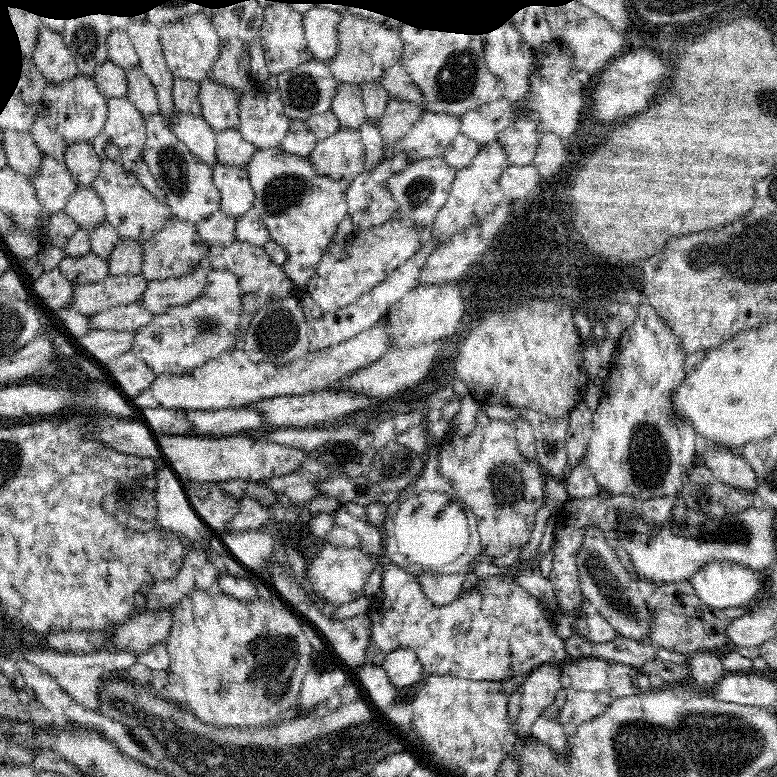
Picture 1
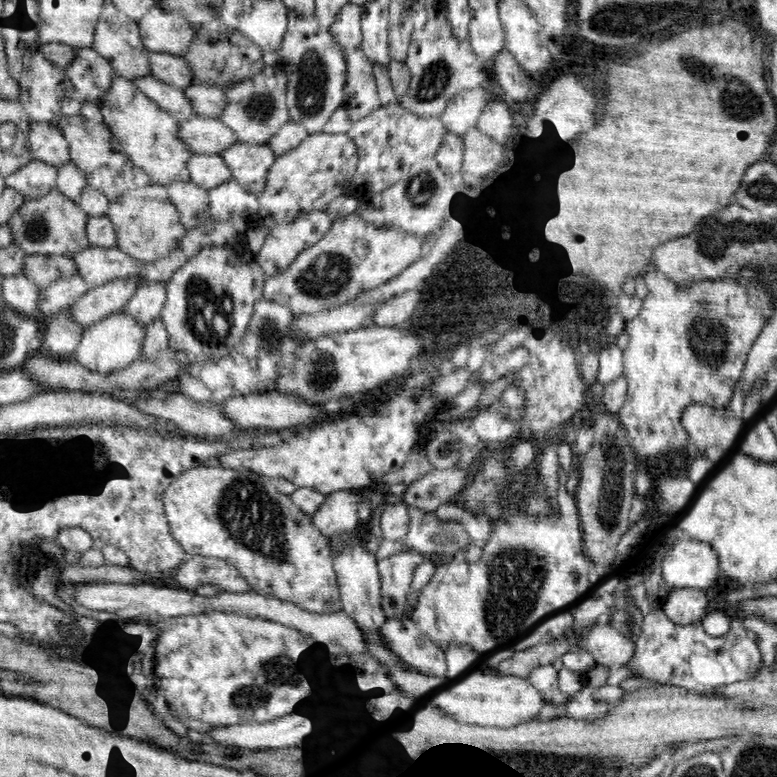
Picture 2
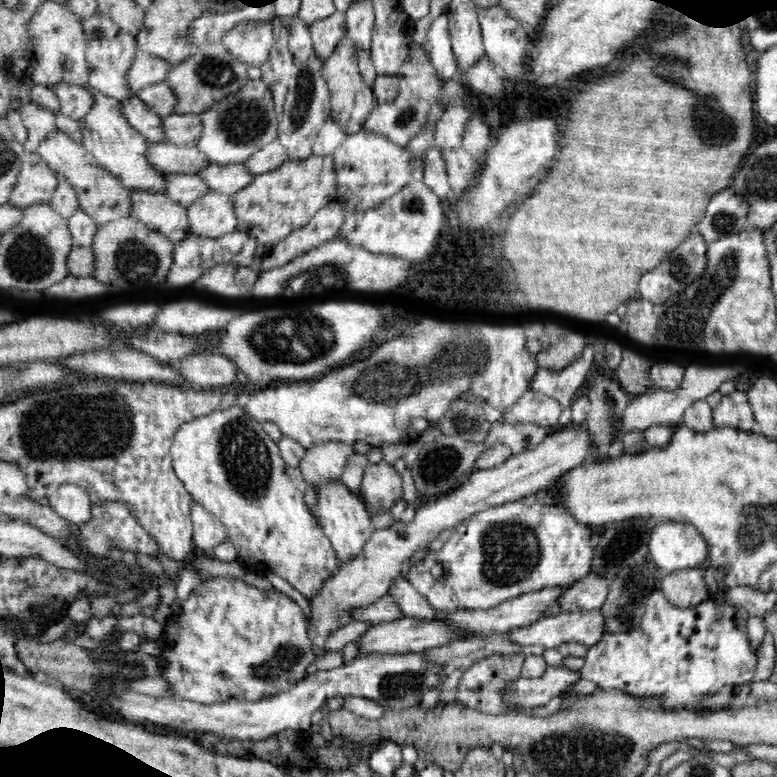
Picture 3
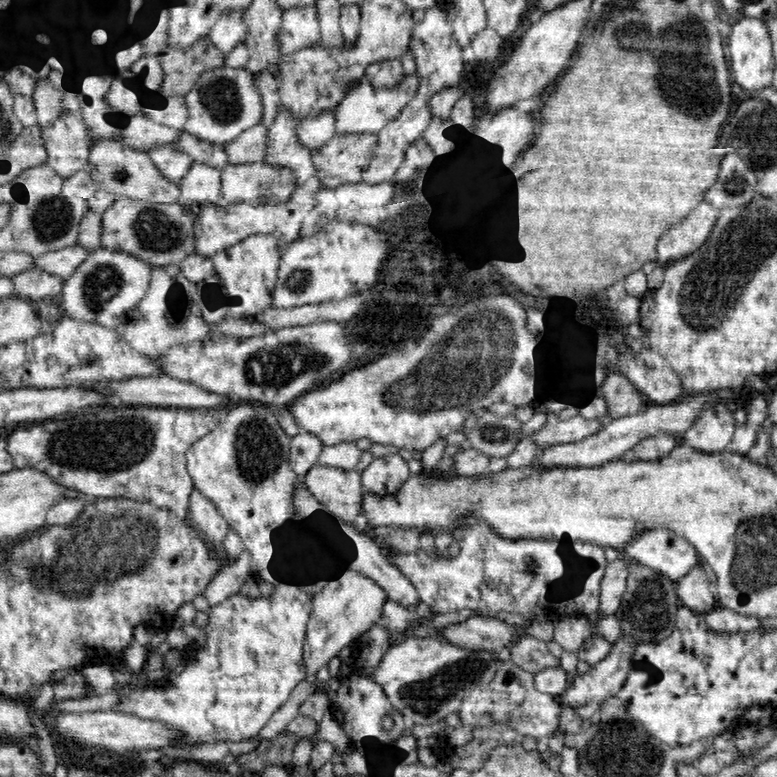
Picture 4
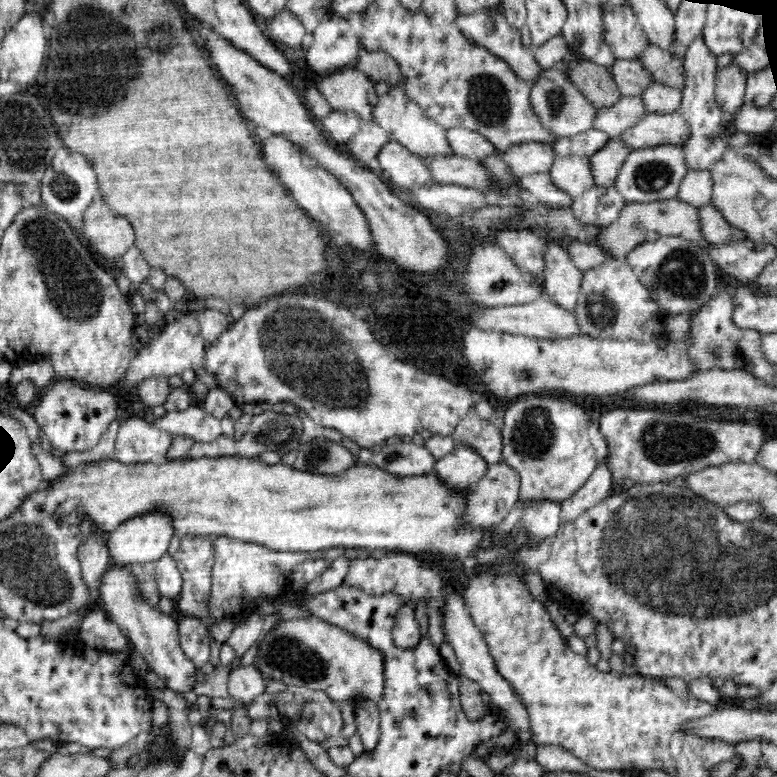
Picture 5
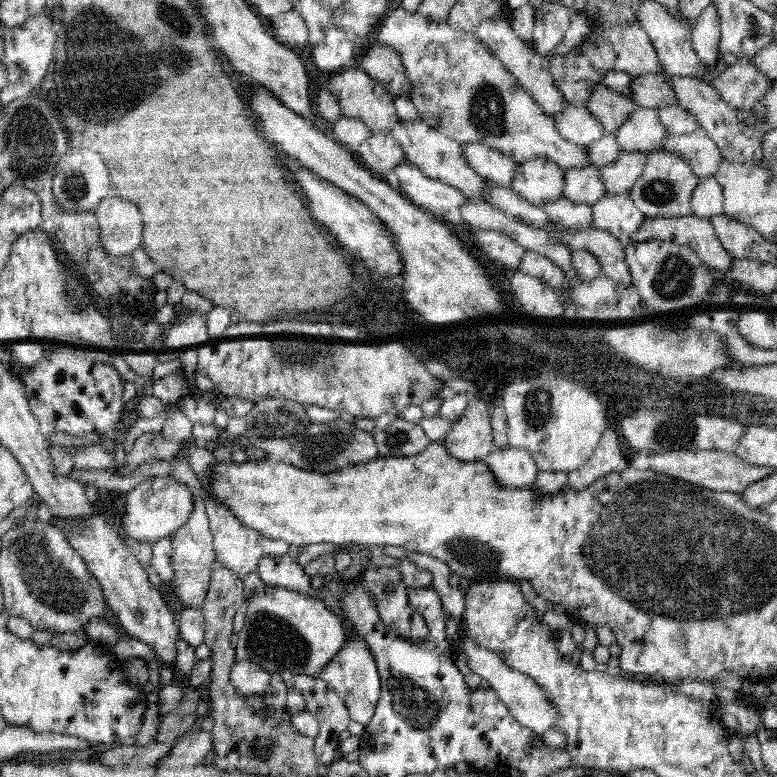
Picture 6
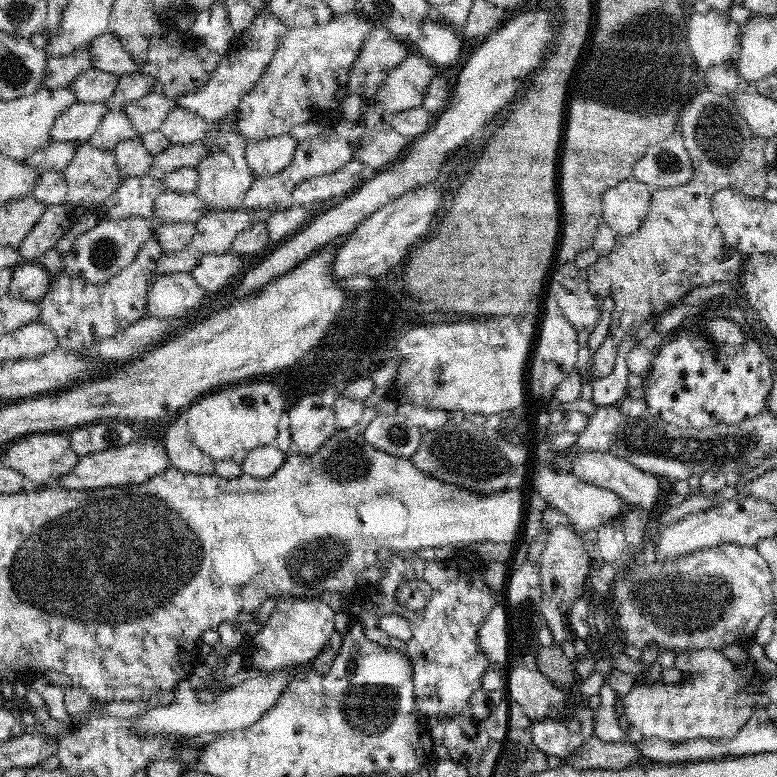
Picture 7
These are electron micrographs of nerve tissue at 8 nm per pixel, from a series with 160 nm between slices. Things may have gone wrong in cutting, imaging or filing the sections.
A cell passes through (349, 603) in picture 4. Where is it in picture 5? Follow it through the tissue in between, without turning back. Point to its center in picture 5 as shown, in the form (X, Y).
(475, 664)

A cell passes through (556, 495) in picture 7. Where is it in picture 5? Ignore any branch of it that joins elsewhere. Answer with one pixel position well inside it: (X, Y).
(143, 540)

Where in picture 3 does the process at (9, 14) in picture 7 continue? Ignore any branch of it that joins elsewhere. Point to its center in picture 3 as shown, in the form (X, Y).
(74, 101)

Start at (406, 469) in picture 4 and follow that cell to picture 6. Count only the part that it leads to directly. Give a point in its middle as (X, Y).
(400, 439)

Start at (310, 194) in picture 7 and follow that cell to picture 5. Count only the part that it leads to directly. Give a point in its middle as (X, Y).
(405, 170)

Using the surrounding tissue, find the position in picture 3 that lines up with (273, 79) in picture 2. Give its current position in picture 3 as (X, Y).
(265, 93)

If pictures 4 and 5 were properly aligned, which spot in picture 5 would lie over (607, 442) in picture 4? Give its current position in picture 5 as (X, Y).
(181, 443)

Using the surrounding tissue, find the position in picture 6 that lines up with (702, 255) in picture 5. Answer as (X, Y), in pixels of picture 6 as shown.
(703, 271)

